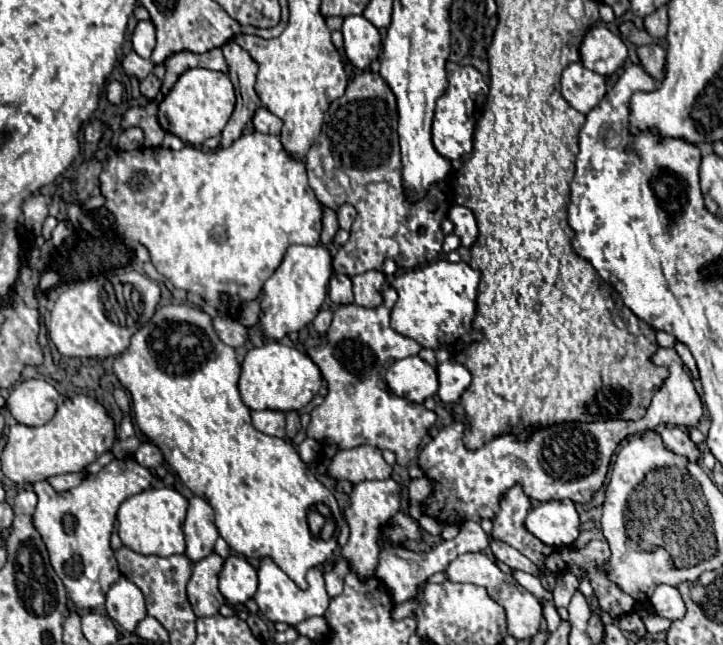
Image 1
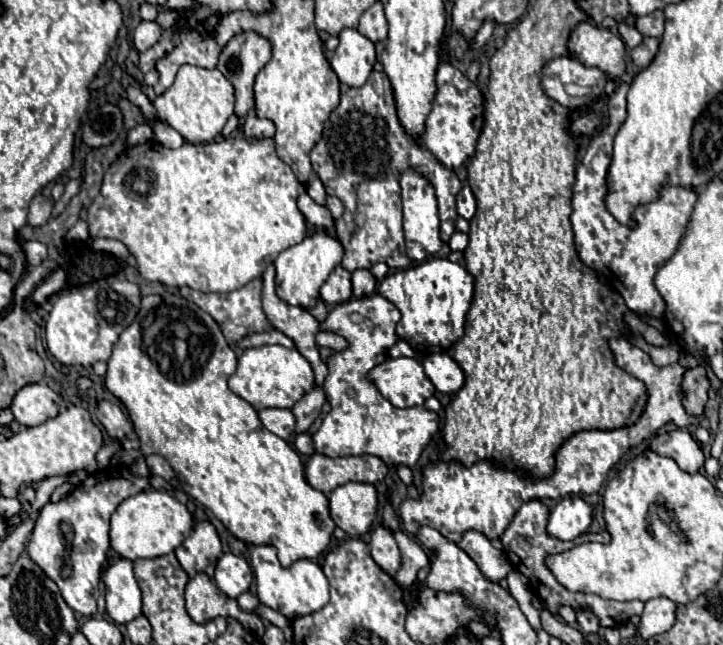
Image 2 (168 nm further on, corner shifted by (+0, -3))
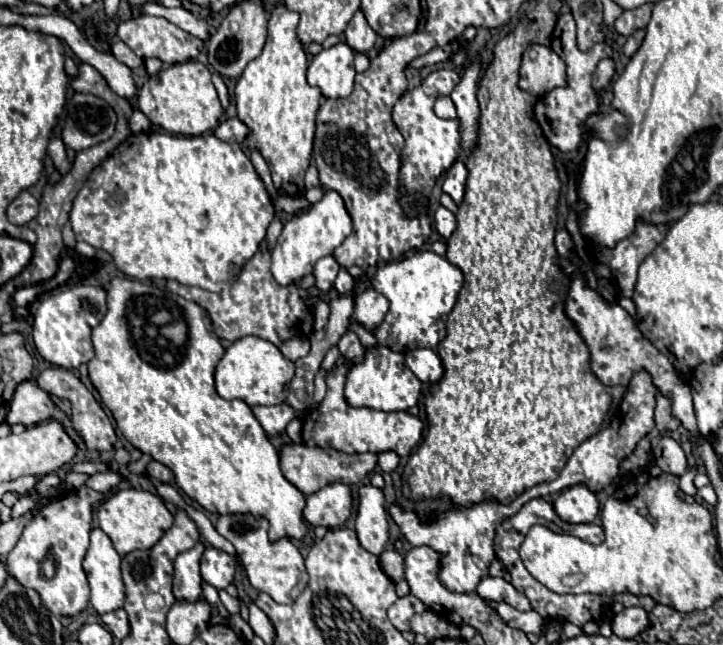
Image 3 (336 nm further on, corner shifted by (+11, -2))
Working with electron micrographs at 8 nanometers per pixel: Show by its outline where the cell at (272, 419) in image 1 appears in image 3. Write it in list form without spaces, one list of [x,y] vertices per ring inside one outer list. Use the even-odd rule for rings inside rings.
[[[286,401],[280,405],[272,405],[272,407],[258,405],[258,407],[252,407],[252,411],[268,435],[282,433],[286,429],[286,425],[296,417],[296,411]]]

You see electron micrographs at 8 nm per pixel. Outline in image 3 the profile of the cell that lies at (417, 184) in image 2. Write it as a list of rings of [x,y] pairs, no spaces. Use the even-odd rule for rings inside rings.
[[[438,69],[430,73],[422,85],[416,89],[404,93],[400,101],[396,103],[392,117],[396,127],[406,139],[404,147],[404,165],[400,169],[400,183],[402,183],[402,207],[408,215],[420,215],[426,213],[426,209],[412,209],[410,201],[416,197],[428,197],[436,179],[460,157],[460,133],[458,133],[458,123],[456,119],[438,119],[432,111],[434,101],[440,95],[446,95],[446,91],[452,91],[456,83],[460,81],[460,75],[454,69]]]

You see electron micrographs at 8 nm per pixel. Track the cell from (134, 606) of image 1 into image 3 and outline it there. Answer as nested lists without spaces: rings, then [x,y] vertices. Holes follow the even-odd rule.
[[[94,527],[90,531],[90,547],[82,563],[90,583],[90,603],[102,615],[122,607],[124,583],[120,579],[120,555],[116,553],[110,537]]]

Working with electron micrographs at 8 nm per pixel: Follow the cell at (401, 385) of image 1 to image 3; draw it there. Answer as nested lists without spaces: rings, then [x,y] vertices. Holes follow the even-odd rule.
[[[370,347],[366,349],[366,357],[360,365],[354,365],[348,371],[346,385],[344,385],[344,397],[350,407],[370,407],[378,411],[406,411],[408,407],[414,407],[420,397],[422,383],[420,379],[406,367],[404,355],[392,351],[390,347]]]

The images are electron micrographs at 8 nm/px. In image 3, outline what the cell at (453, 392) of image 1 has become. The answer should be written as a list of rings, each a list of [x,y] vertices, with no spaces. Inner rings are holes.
[[[414,349],[414,351],[408,351],[404,357],[410,371],[422,383],[436,383],[436,379],[440,379],[440,375],[444,373],[440,357],[432,349]]]

